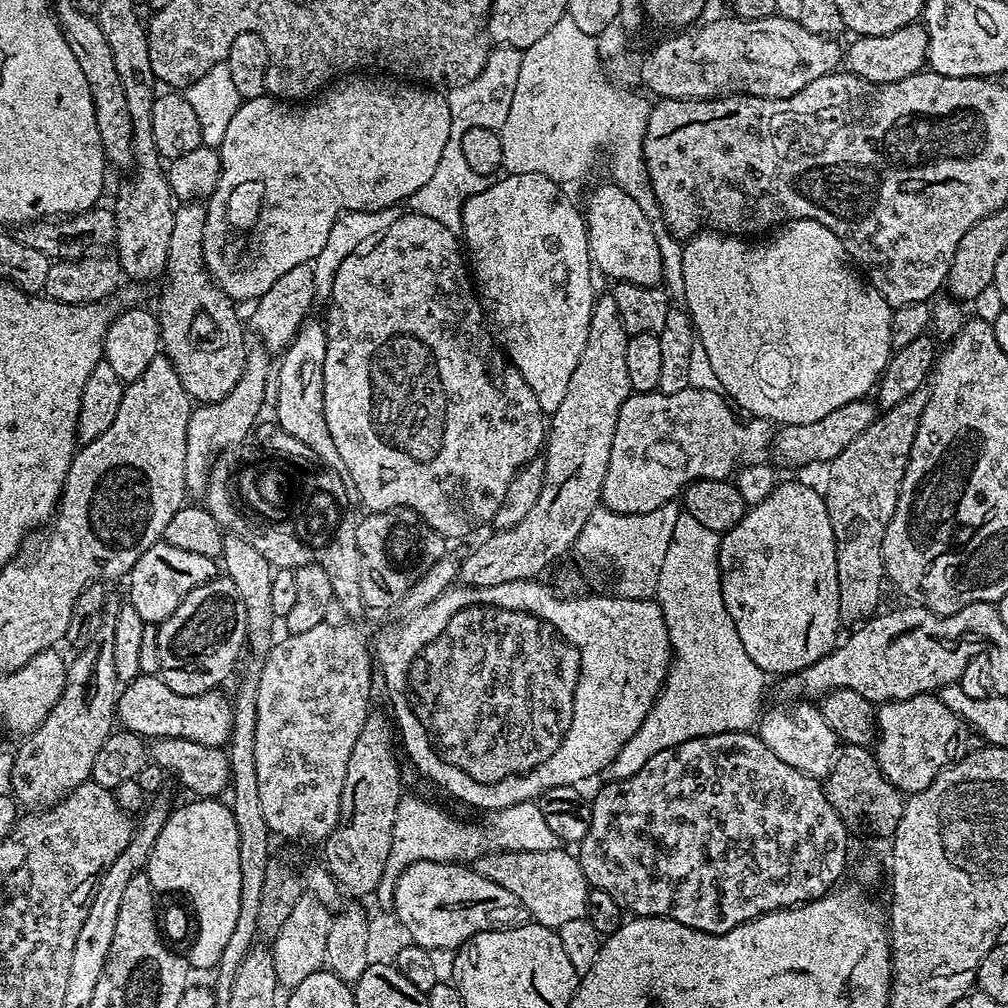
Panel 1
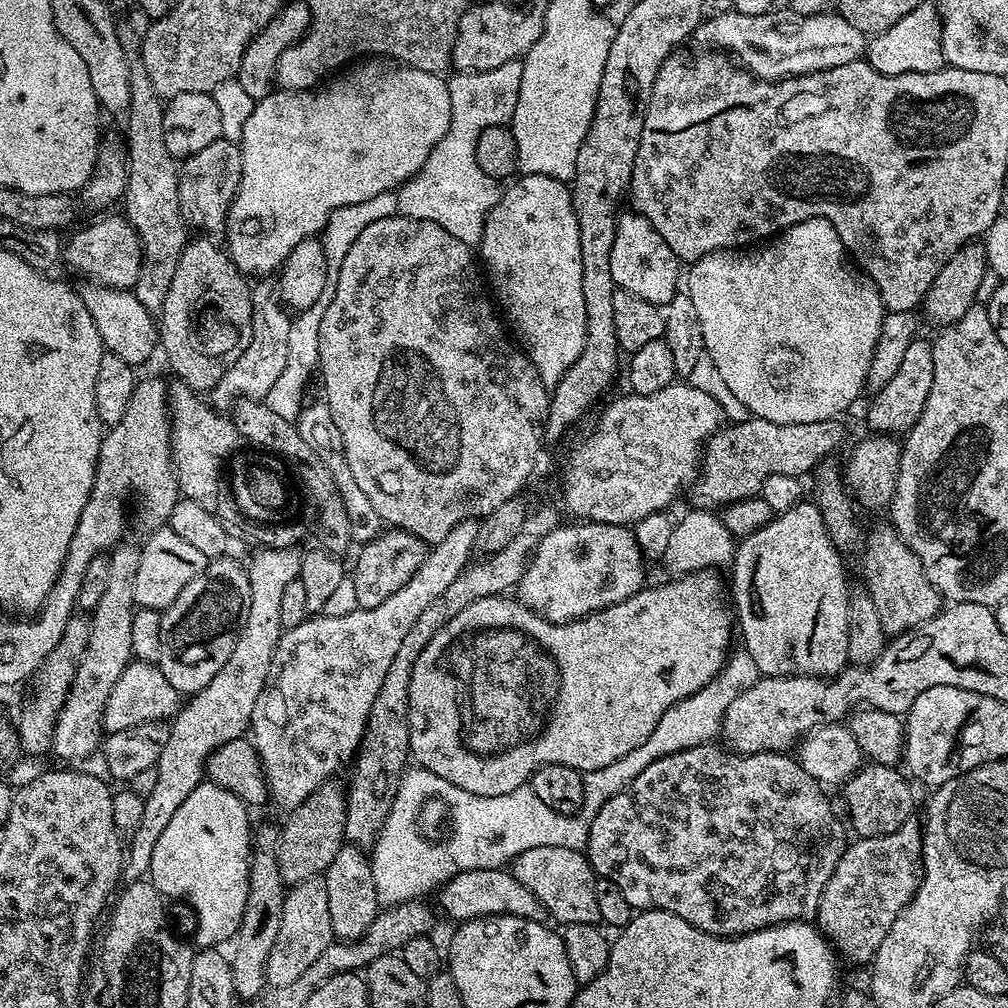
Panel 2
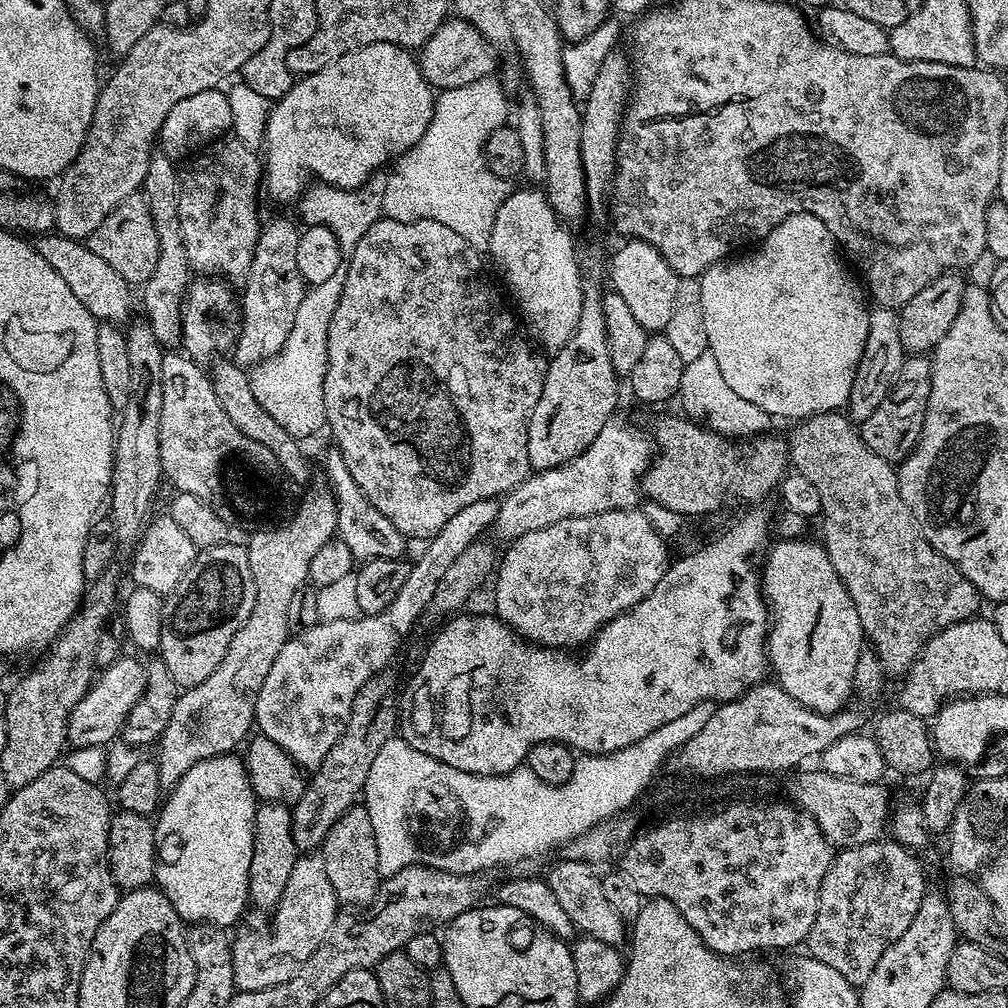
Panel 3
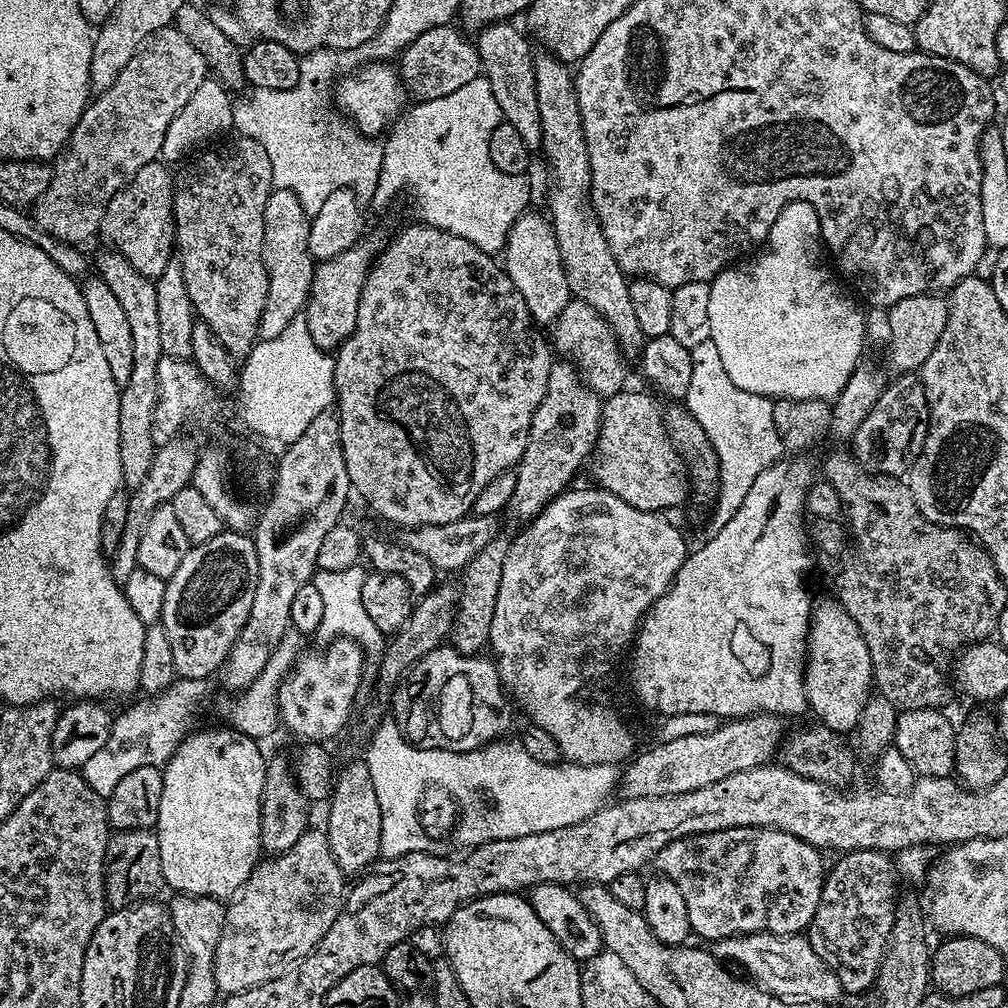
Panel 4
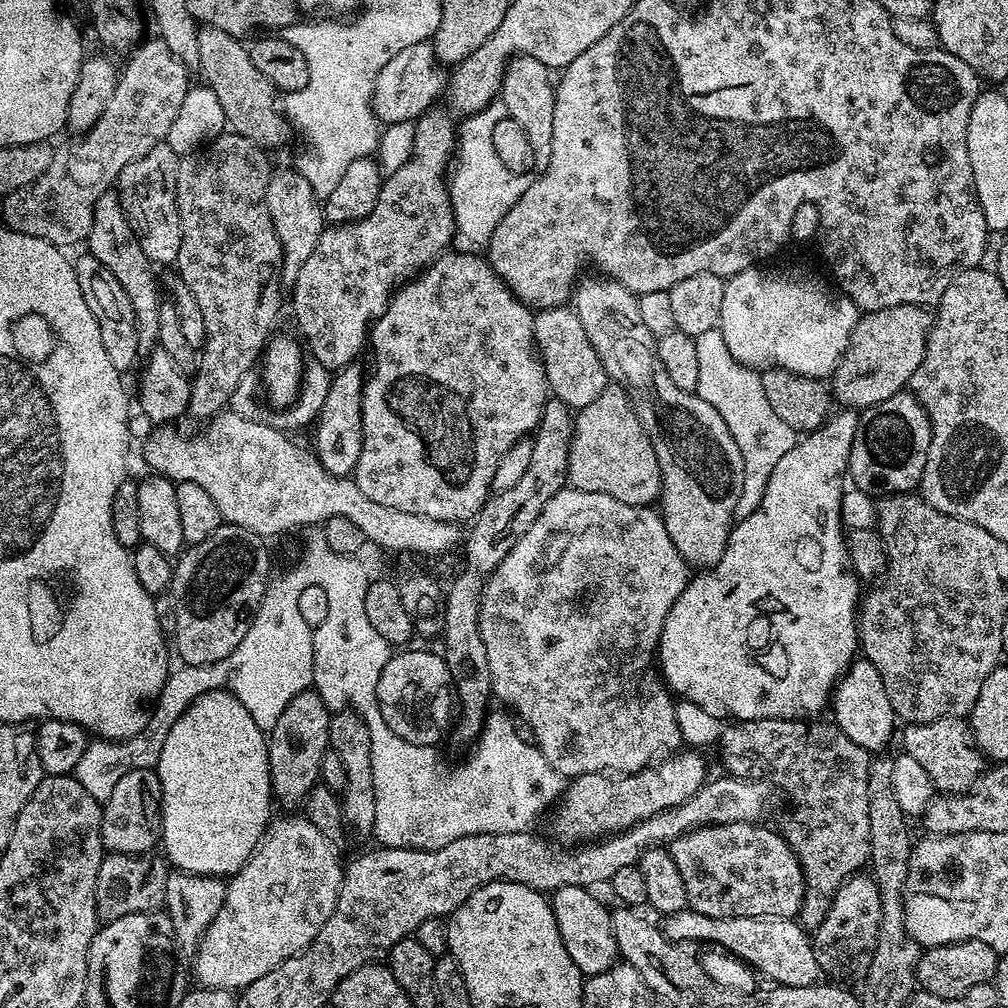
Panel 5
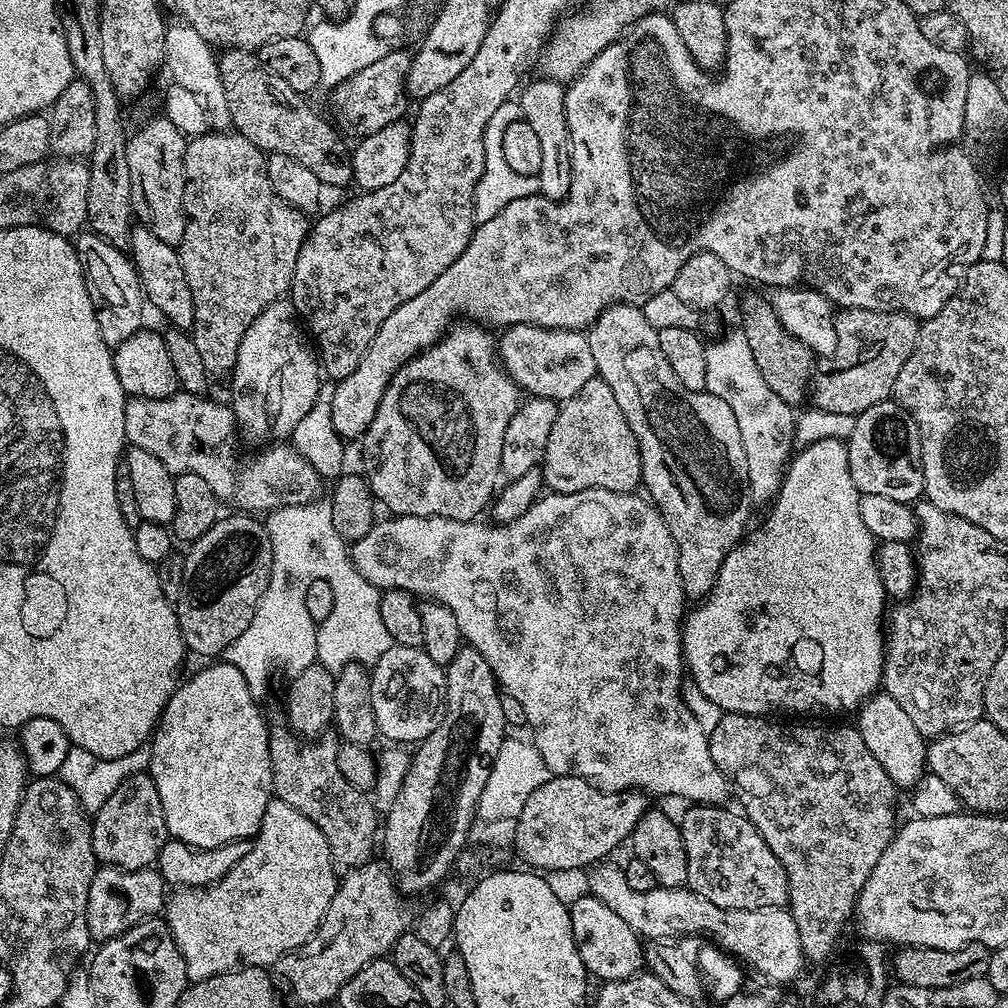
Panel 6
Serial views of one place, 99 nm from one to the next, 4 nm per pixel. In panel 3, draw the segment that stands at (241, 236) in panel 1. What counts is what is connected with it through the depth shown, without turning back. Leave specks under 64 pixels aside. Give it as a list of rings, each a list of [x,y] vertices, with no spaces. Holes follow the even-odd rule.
[[[374,42],[370,46],[362,46],[358,50],[354,50],[350,54],[342,54],[342,58],[322,66],[317,72],[301,75],[293,83],[290,91],[281,100],[275,101],[271,105],[268,124],[264,127],[264,143],[262,145],[262,172],[266,177],[267,195],[269,192],[280,204],[288,204],[291,200],[292,203],[299,201],[306,185],[309,183],[308,176],[316,176],[312,178],[315,178],[321,184],[329,184],[335,188],[361,188],[362,185],[368,183],[370,177],[377,175],[383,169],[380,168],[383,164],[385,166],[391,165],[393,161],[409,152],[420,141],[422,134],[426,134],[426,130],[430,126],[435,109],[436,96],[434,95],[434,89],[432,85],[426,82],[426,78],[420,69],[419,59],[409,49],[390,42]]]

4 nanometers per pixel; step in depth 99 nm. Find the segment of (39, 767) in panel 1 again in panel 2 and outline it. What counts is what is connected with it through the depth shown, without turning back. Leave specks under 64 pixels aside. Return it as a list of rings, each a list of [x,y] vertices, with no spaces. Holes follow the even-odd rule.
[[[121,542],[111,549],[110,575],[106,581],[106,590],[98,606],[90,612],[90,642],[86,646],[86,654],[82,654],[76,677],[58,714],[58,722],[54,726],[50,752],[51,755],[56,755],[60,762],[84,760],[95,748],[97,751],[101,747],[106,698],[110,698],[114,682],[122,678],[122,670],[126,670],[126,666],[134,659],[131,650],[131,631],[138,609],[134,598],[134,581],[138,575],[140,548],[128,543]]]

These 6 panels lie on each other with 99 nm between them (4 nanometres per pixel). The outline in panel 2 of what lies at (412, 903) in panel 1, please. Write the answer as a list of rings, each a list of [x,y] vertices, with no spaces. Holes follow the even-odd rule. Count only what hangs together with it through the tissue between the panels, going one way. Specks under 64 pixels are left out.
[[[487,868],[486,870],[470,870],[459,872],[453,880],[439,889],[440,908],[455,922],[473,920],[483,916],[517,916],[527,920],[545,919],[546,913],[540,907],[538,898],[512,876],[511,871],[504,868]]]

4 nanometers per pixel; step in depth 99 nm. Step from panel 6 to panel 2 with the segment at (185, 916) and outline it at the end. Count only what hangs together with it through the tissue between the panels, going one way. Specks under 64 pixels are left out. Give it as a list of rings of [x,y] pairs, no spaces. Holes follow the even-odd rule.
[[[320,876],[310,877],[300,884],[293,884],[287,889],[282,910],[282,926],[278,930],[278,938],[274,942],[274,950],[270,950],[270,958],[266,966],[266,981],[271,987],[290,986],[290,982],[298,982],[305,970],[310,970],[314,962],[318,962],[318,954],[334,943],[330,926],[330,910],[326,902],[326,882]]]

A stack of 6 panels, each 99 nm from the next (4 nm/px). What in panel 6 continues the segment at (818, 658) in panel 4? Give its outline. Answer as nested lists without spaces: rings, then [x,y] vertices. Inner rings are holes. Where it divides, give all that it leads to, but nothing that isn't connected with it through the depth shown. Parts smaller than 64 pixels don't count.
[[[877,691],[858,710],[858,727],[862,734],[862,742],[870,749],[870,754],[878,758],[878,766],[886,770],[893,784],[900,790],[915,788],[922,777],[926,775],[928,762],[928,744],[926,737],[914,726],[914,721],[908,717],[906,710],[894,702],[887,692]]]

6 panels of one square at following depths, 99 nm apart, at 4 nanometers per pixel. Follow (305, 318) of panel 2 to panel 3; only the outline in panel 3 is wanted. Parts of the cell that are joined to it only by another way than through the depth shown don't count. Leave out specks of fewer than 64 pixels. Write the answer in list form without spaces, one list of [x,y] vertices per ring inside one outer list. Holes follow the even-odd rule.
[[[377,174],[370,177],[361,188],[335,188],[329,184],[313,183],[298,201],[299,219],[304,219],[303,223],[308,226],[317,224],[329,228],[334,238],[338,238],[341,253],[350,254],[354,246],[362,242],[362,234],[366,234],[366,230],[370,230],[370,226],[374,226],[374,222],[384,216],[382,198],[386,195],[387,181],[387,175]],[[314,284],[305,291],[302,306],[298,306],[298,315],[294,318],[294,326],[290,330],[290,338],[286,338],[286,346],[274,354],[274,358],[266,358],[261,364],[251,369],[254,398],[282,430],[297,438],[312,436],[319,428],[325,427],[324,419],[324,383],[326,382],[326,366],[328,365],[328,317],[330,315],[330,296],[328,300],[327,284]]]

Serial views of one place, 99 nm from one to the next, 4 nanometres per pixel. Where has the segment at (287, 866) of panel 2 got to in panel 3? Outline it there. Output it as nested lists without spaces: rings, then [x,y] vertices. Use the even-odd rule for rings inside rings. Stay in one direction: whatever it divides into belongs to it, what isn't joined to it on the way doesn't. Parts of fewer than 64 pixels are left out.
[[[385,670],[362,686],[354,698],[351,716],[343,734],[311,773],[302,798],[293,805],[292,833],[297,851],[312,852],[319,849],[338,818],[357,803],[370,765],[386,741],[393,739],[398,721],[396,676],[392,670]]]

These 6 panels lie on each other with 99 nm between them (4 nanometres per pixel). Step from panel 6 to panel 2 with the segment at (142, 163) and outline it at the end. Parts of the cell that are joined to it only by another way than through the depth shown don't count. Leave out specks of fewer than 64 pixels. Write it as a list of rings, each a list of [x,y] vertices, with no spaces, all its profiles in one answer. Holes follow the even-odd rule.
[[[123,215],[108,216],[105,220],[96,220],[89,228],[77,227],[71,233],[72,237],[67,237],[62,248],[62,260],[69,264],[76,272],[81,272],[84,276],[89,276],[89,281],[106,288],[127,288],[135,289],[138,282],[138,270],[142,266],[142,250],[140,249],[140,239],[134,230],[134,226]]]

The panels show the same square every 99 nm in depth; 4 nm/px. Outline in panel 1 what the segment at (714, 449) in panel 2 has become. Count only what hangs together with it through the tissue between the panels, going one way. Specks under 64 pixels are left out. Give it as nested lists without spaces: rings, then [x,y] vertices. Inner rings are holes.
[[[865,398],[846,402],[846,406],[838,406],[838,410],[826,414],[826,418],[818,418],[818,422],[785,424],[779,427],[772,437],[770,449],[771,455],[776,455],[775,463],[777,465],[821,464],[824,466],[834,458],[838,458],[838,454],[842,454],[842,450],[846,450],[846,446],[850,446],[850,442],[854,442],[854,438],[858,438],[858,434],[862,434],[866,426],[875,422],[878,408],[873,401],[873,405],[870,401],[871,399]]]

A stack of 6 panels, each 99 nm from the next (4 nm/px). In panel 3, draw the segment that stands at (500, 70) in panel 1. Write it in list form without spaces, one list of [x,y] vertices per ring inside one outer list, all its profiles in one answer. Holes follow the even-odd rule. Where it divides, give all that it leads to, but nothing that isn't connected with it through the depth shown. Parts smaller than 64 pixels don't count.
[[[495,75],[478,78],[478,82],[470,82],[470,86],[443,89],[436,96],[436,109],[426,134],[422,134],[420,141],[393,163],[387,173],[386,195],[382,198],[384,216],[398,222],[442,222],[442,226],[450,226],[454,234],[466,238],[470,246],[481,250],[487,249],[490,234],[494,230],[494,218],[502,202],[506,202],[510,184],[509,181],[498,178],[498,174],[494,174],[486,166],[484,143],[486,138],[490,138],[490,134],[494,134],[494,130],[505,127],[508,100],[509,93],[505,92],[503,83]]]

